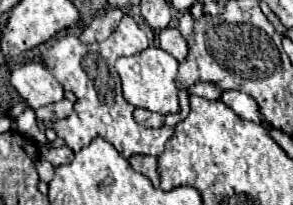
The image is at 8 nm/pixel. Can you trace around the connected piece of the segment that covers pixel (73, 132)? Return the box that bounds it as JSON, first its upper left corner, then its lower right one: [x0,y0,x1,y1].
[43,16,173,158]

